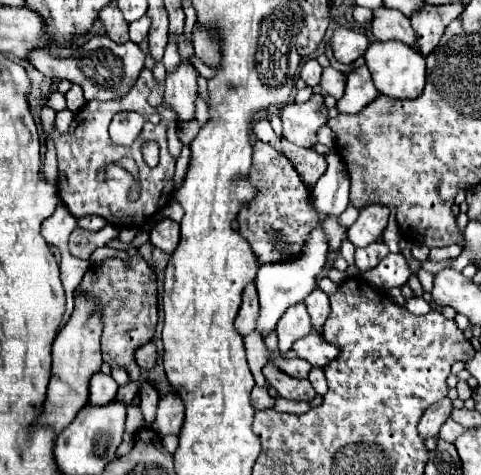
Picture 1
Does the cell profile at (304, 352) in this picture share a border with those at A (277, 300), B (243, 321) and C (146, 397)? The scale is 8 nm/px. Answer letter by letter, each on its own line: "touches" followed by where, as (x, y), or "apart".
A: apart
B: apart
C: apart

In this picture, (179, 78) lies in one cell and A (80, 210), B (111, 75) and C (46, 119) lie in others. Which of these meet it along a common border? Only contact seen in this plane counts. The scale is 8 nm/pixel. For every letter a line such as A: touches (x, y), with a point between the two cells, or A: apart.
A: touches (171, 110)
B: apart
C: apart

